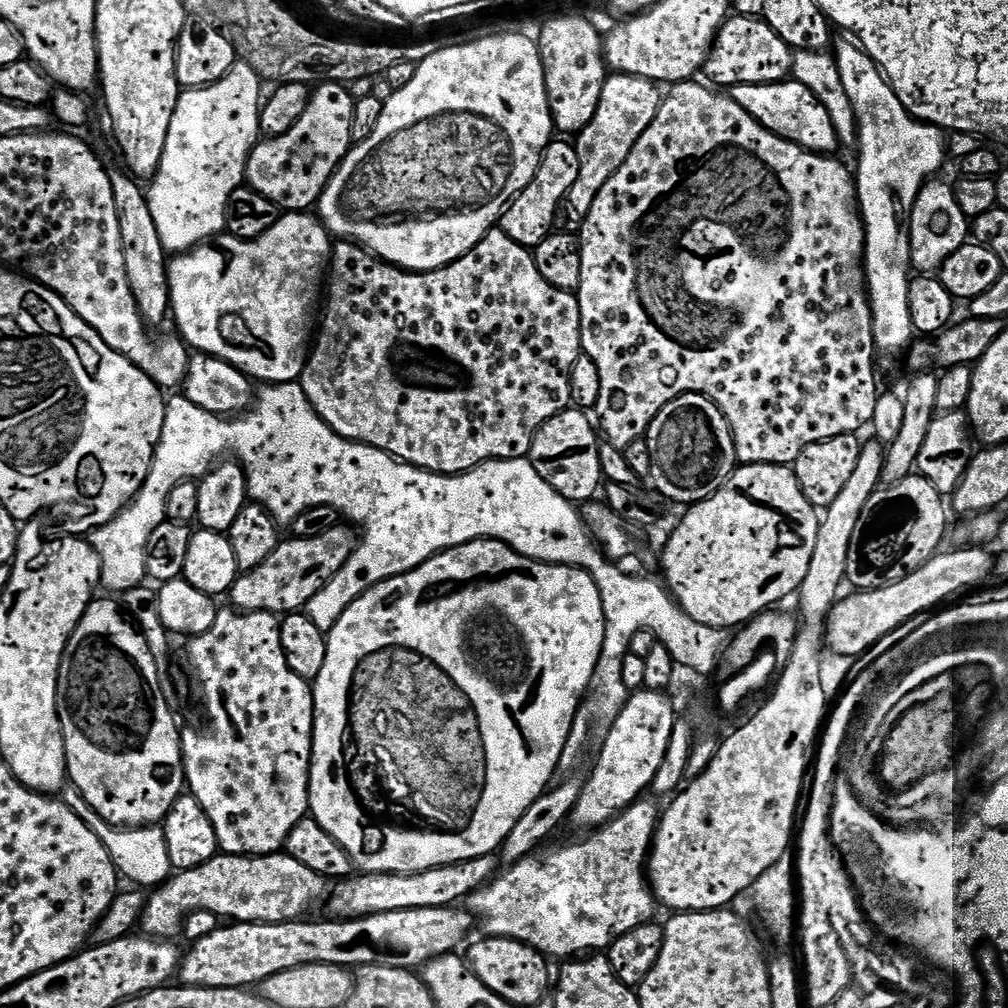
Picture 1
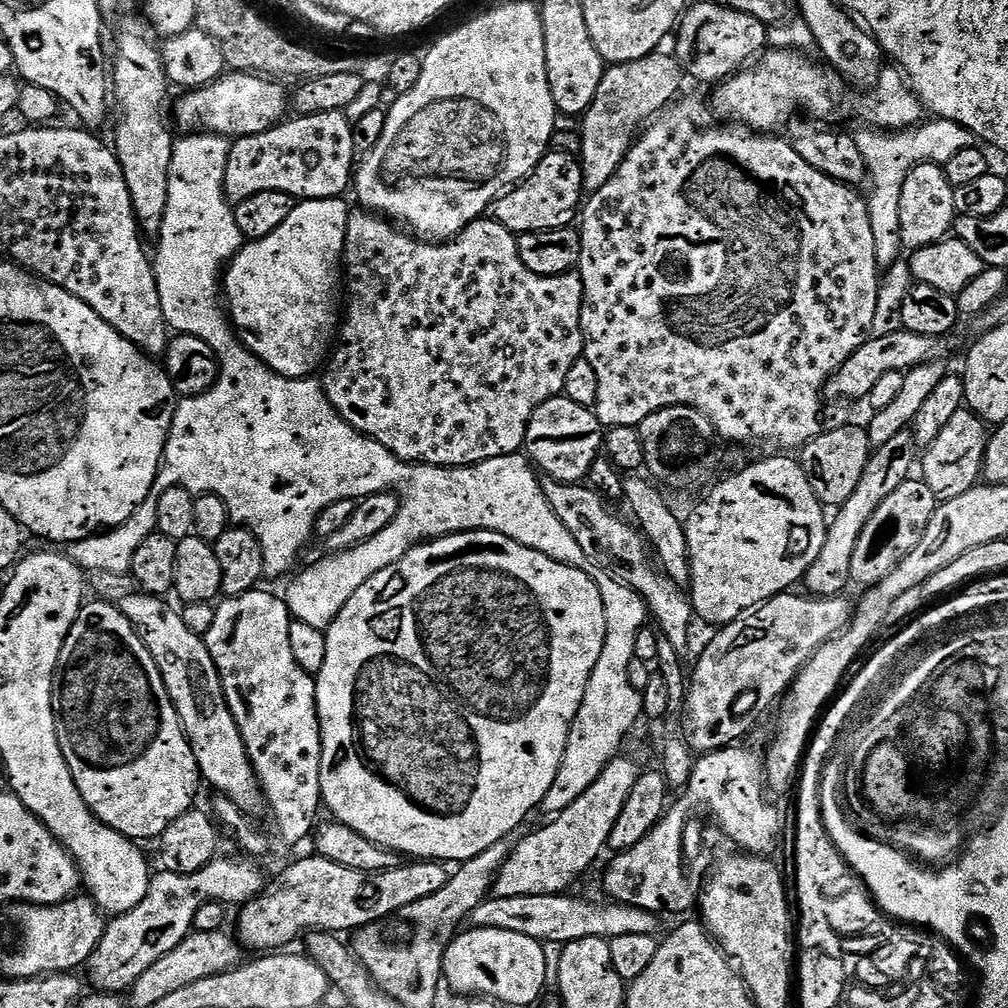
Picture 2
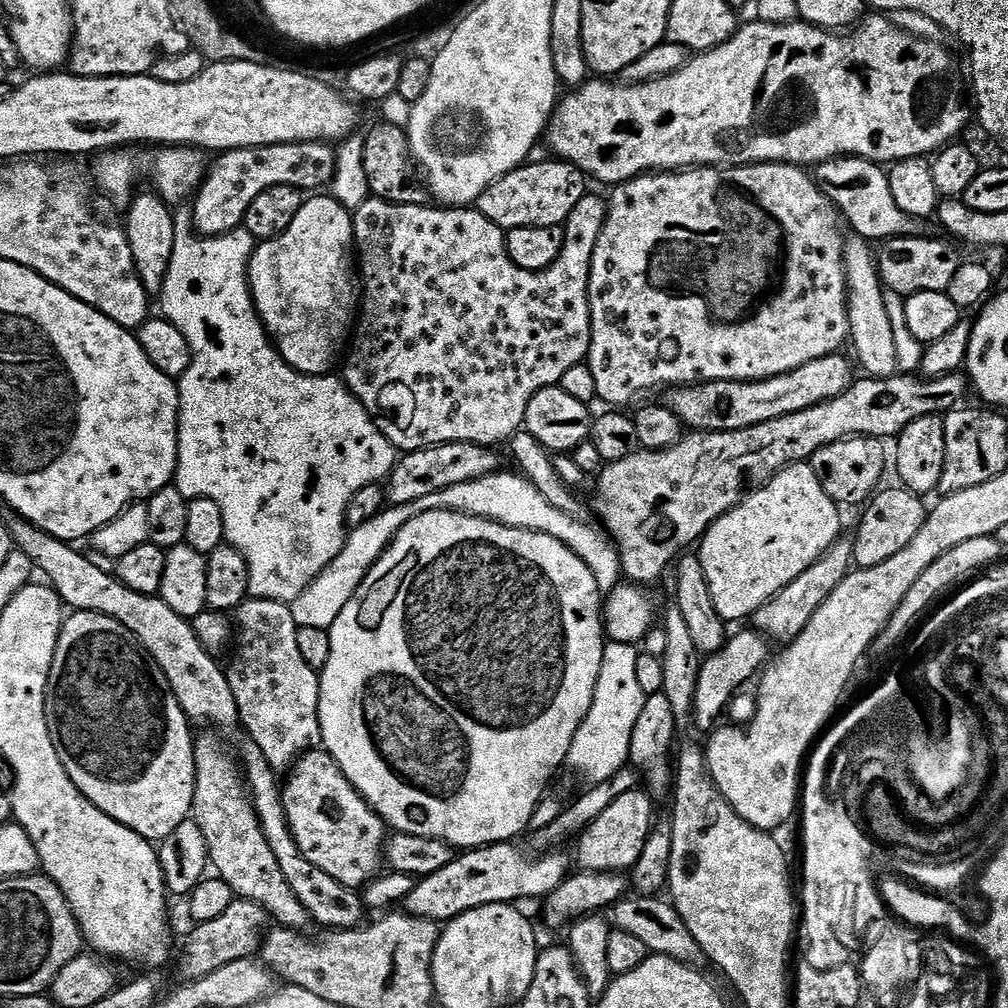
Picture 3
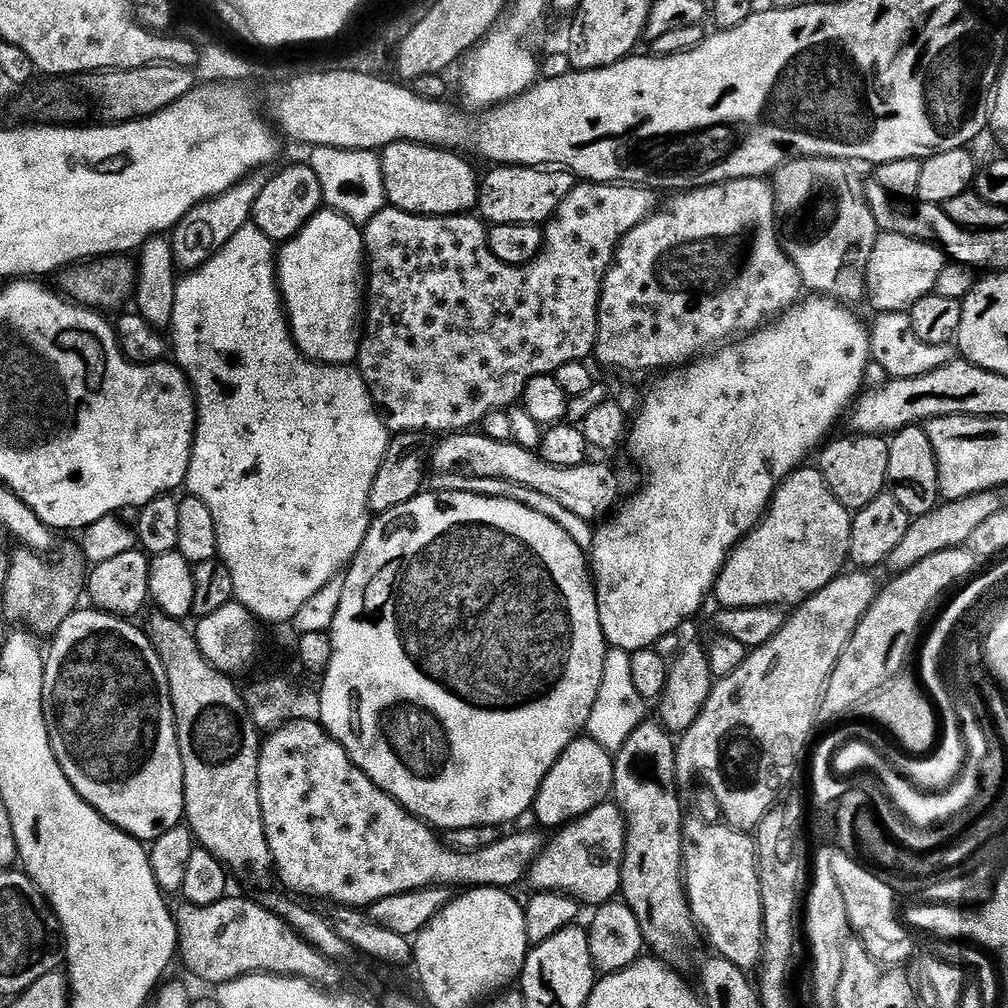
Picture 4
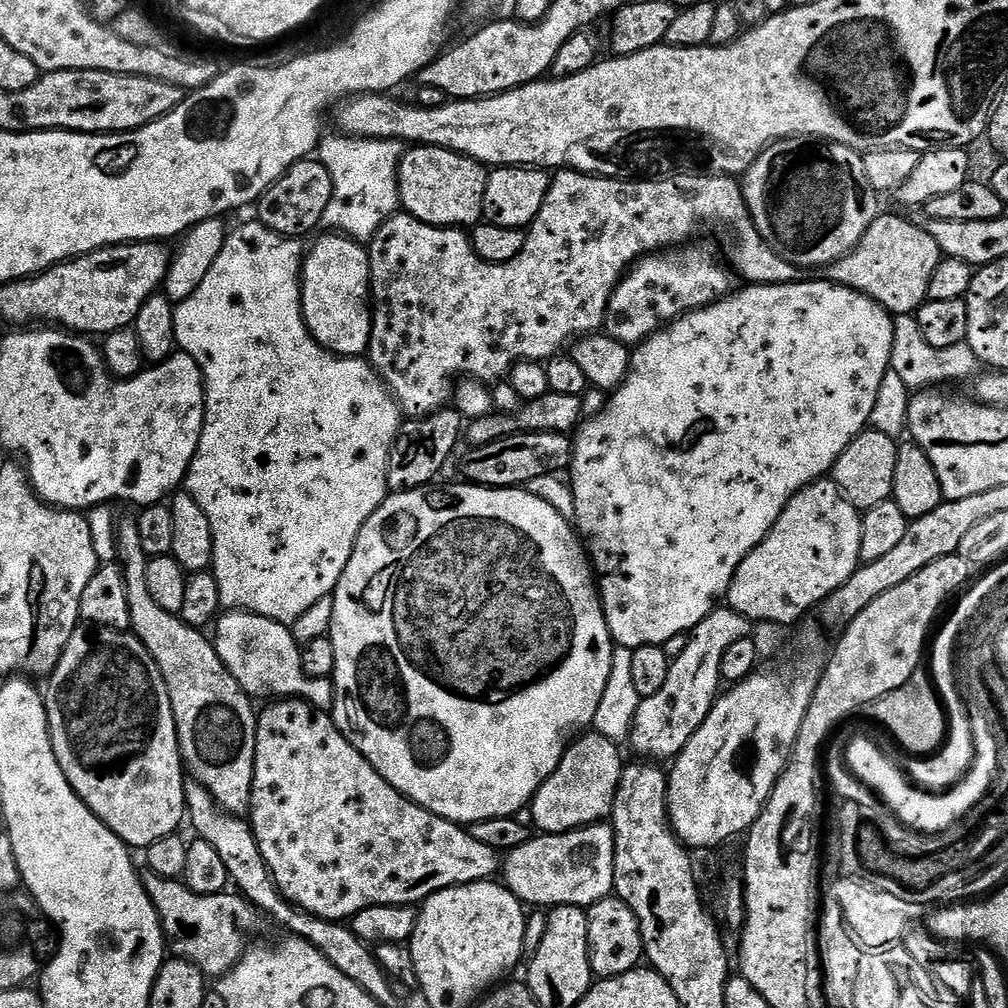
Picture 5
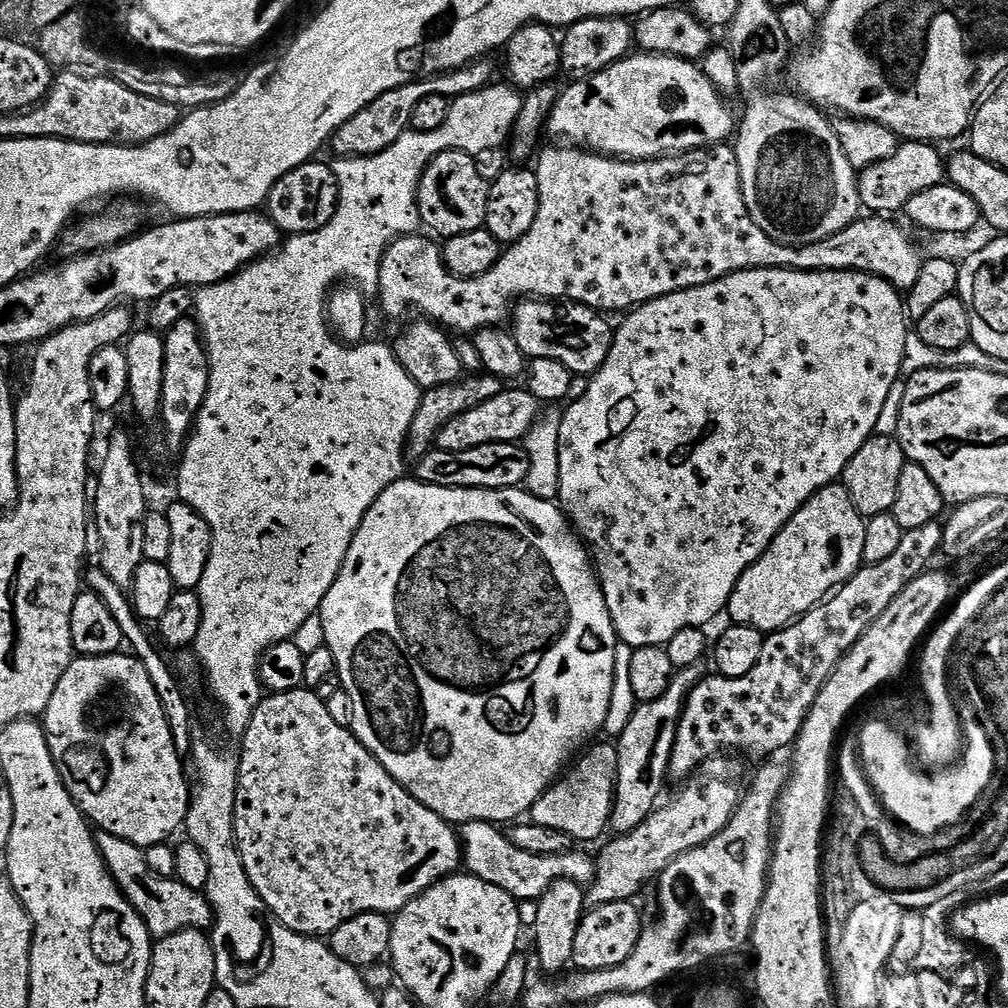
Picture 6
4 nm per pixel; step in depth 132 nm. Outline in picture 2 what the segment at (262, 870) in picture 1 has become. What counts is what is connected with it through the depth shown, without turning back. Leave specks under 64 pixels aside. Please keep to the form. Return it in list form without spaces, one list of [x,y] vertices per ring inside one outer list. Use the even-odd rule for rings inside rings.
[[[255,859],[211,860],[202,870],[194,874],[174,874],[163,870],[157,871],[148,881],[148,893],[142,898],[138,906],[118,917],[107,921],[102,938],[94,950],[88,963],[88,980],[93,989],[101,992],[115,992],[117,994],[131,989],[132,983],[158,958],[170,954],[174,946],[178,946],[193,931],[194,914],[204,904],[219,902],[225,906],[242,906],[247,900],[263,892],[266,879],[260,873]]]

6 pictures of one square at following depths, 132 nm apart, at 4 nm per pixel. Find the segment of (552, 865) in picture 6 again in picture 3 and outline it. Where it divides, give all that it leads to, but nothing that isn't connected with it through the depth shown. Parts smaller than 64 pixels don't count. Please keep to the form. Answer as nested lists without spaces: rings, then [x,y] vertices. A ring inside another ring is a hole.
[[[637,790],[622,794],[618,802],[594,818],[589,828],[579,833],[576,844],[576,860],[585,872],[618,872],[627,873],[638,862],[642,854],[642,846],[646,846],[646,838],[654,827],[652,816],[653,797],[647,791]]]

